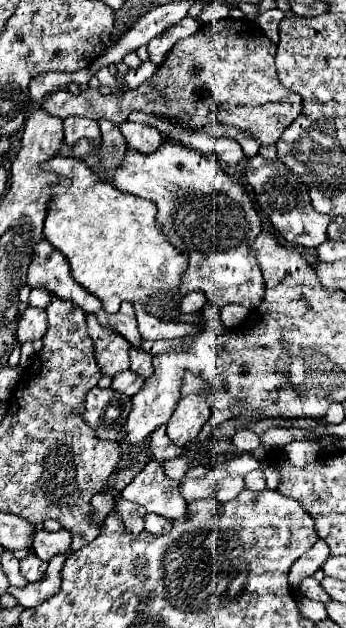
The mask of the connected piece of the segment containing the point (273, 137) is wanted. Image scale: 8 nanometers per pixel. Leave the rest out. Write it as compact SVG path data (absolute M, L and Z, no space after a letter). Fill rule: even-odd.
M218 21L212 25L200 27L188 39L176 41L174 47L168 51L164 63L158 65L156 73L148 81L144 81L140 87L126 89L124 95L120 93L100 95L98 89L92 89L92 87L80 91L78 95L60 89L46 95L40 101L40 109L60 119L66 119L68 115L78 115L78 117L88 117L88 119L108 119L108 121L114 121L116 125L126 121L132 111L142 111L146 115L168 119L170 123L186 129L188 133L206 131L212 125L212 121L218 119L222 125L236 127L238 131L258 139L262 147L268 147L280 141L284 129L296 119L296 115L300 115L300 109L302 109L300 97L292 93L290 89L284 89L284 85L280 85L280 79L274 67L274 55L276 55L276 43L272 43L258 27L246 29L234 35L226 27L226 21Z

